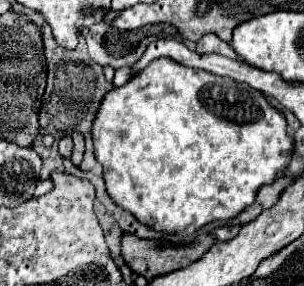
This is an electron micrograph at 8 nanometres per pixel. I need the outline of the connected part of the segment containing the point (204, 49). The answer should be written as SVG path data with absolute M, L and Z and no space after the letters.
M214 33L204 35L204 37L196 43L196 51L198 51L198 53L222 53L222 55L226 55L226 57L230 57L230 59L236 59L236 57L238 57L238 55L234 53L234 49L232 49L226 41L222 41L220 37L216 37Z

